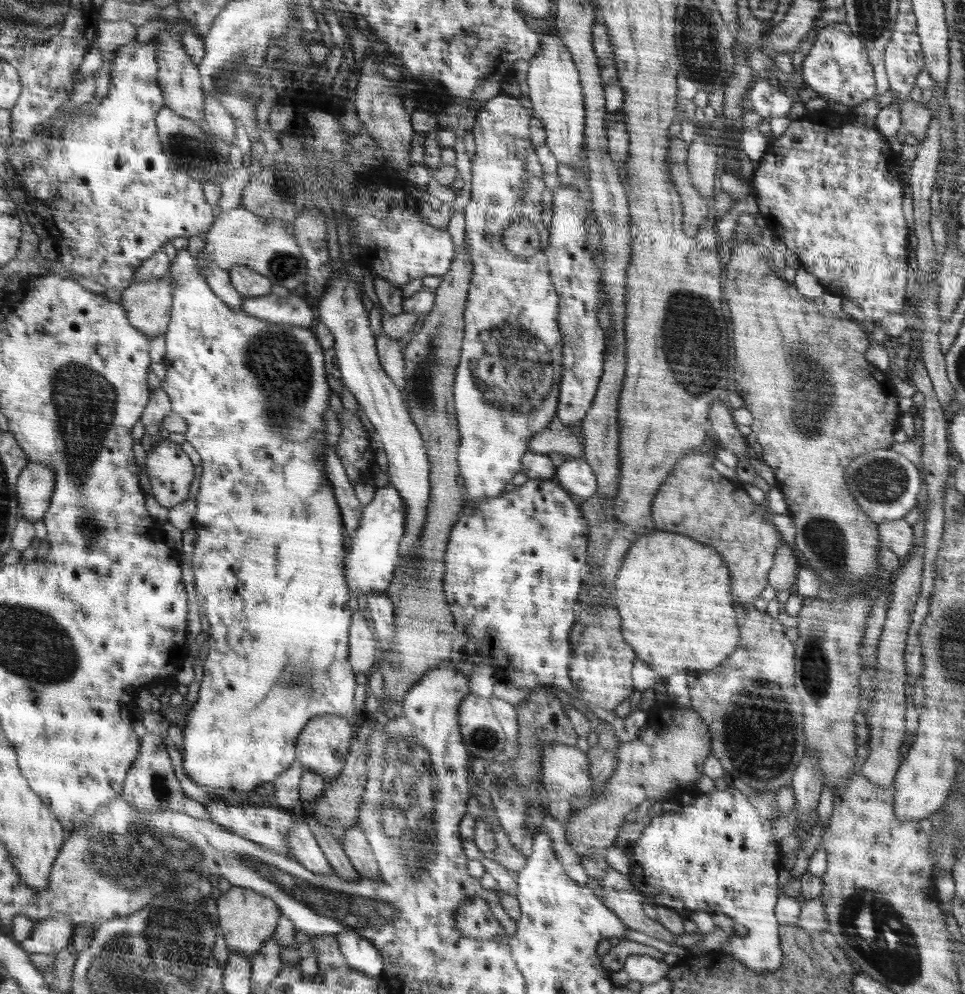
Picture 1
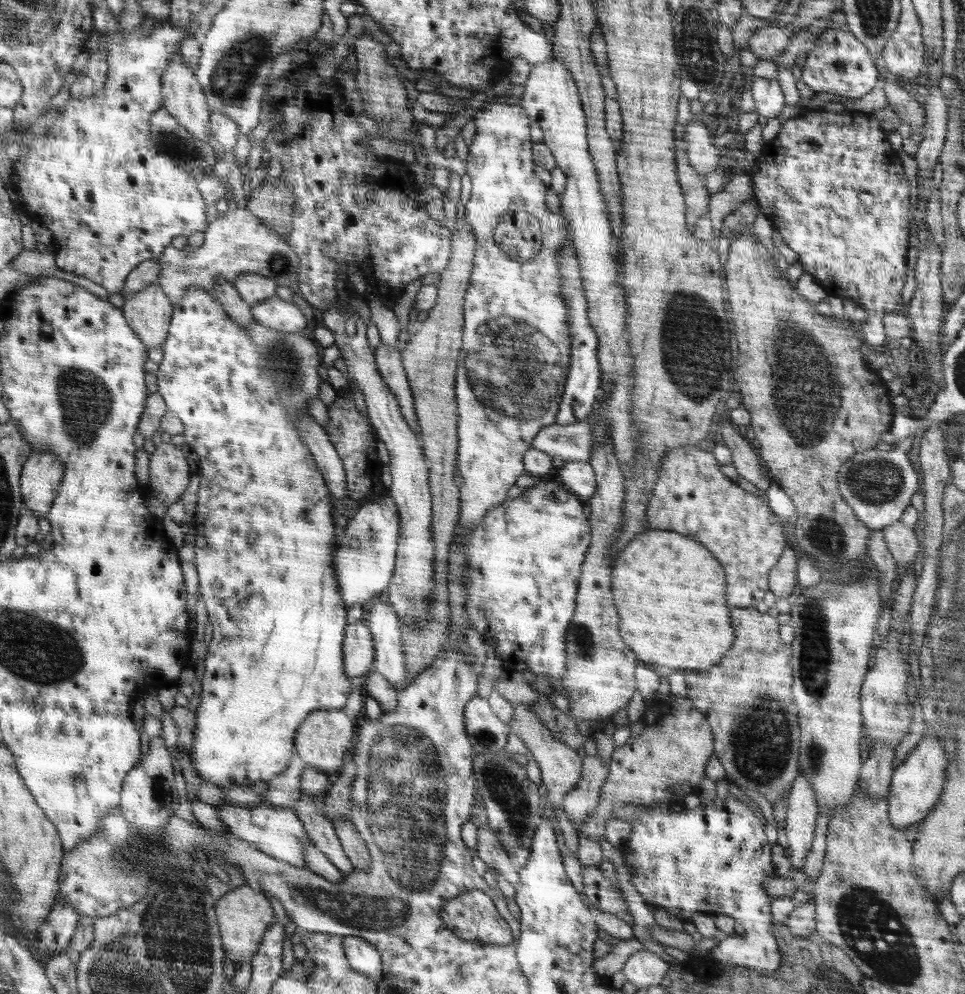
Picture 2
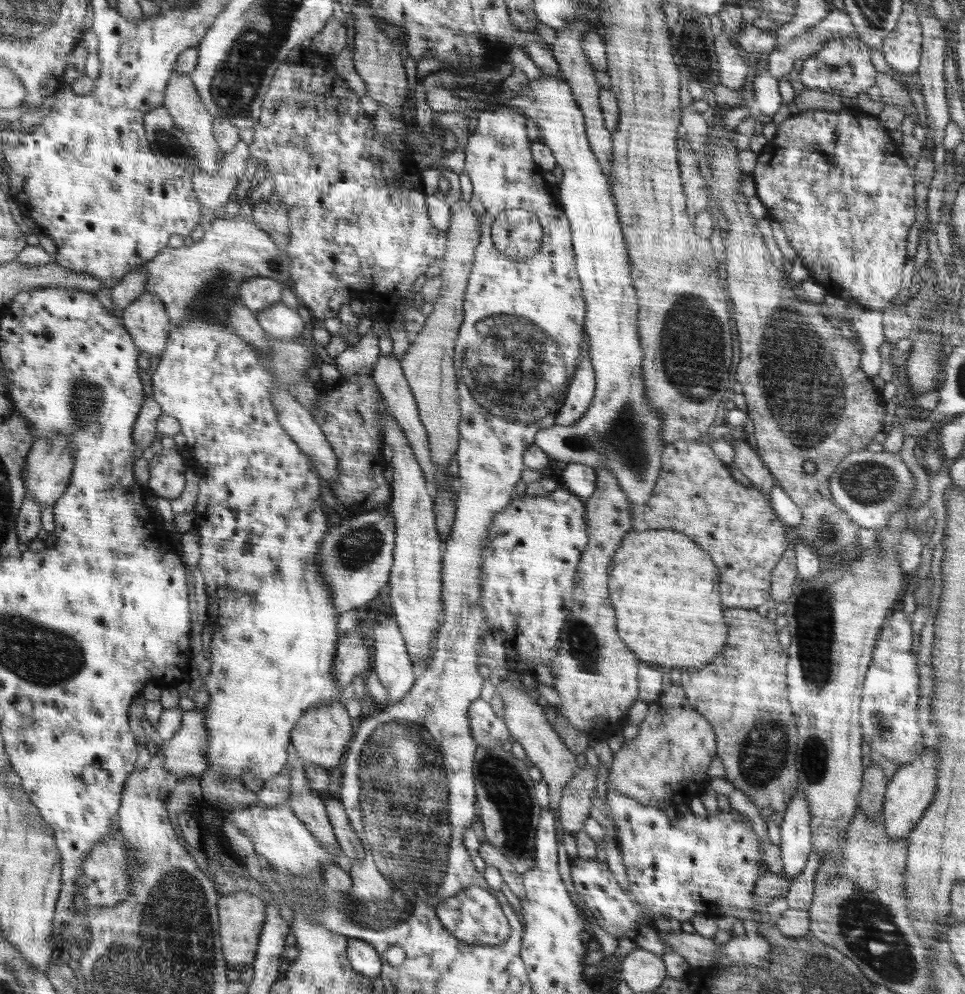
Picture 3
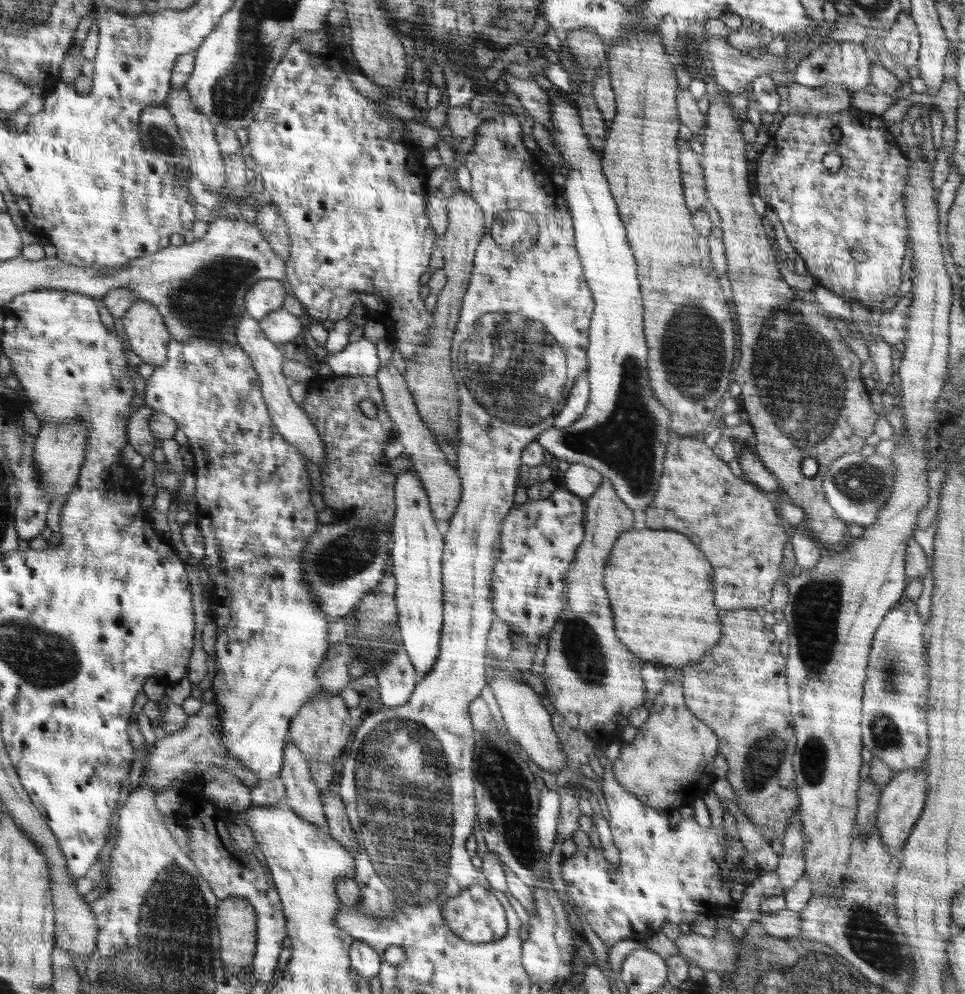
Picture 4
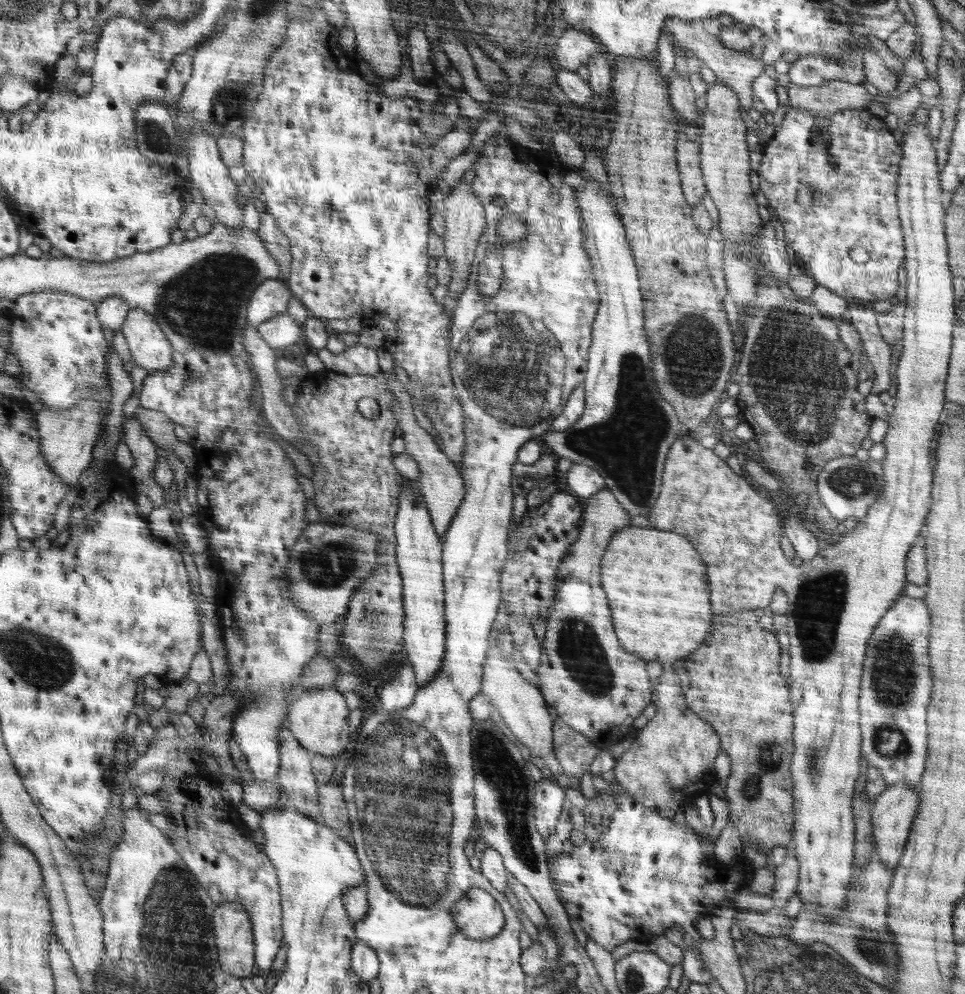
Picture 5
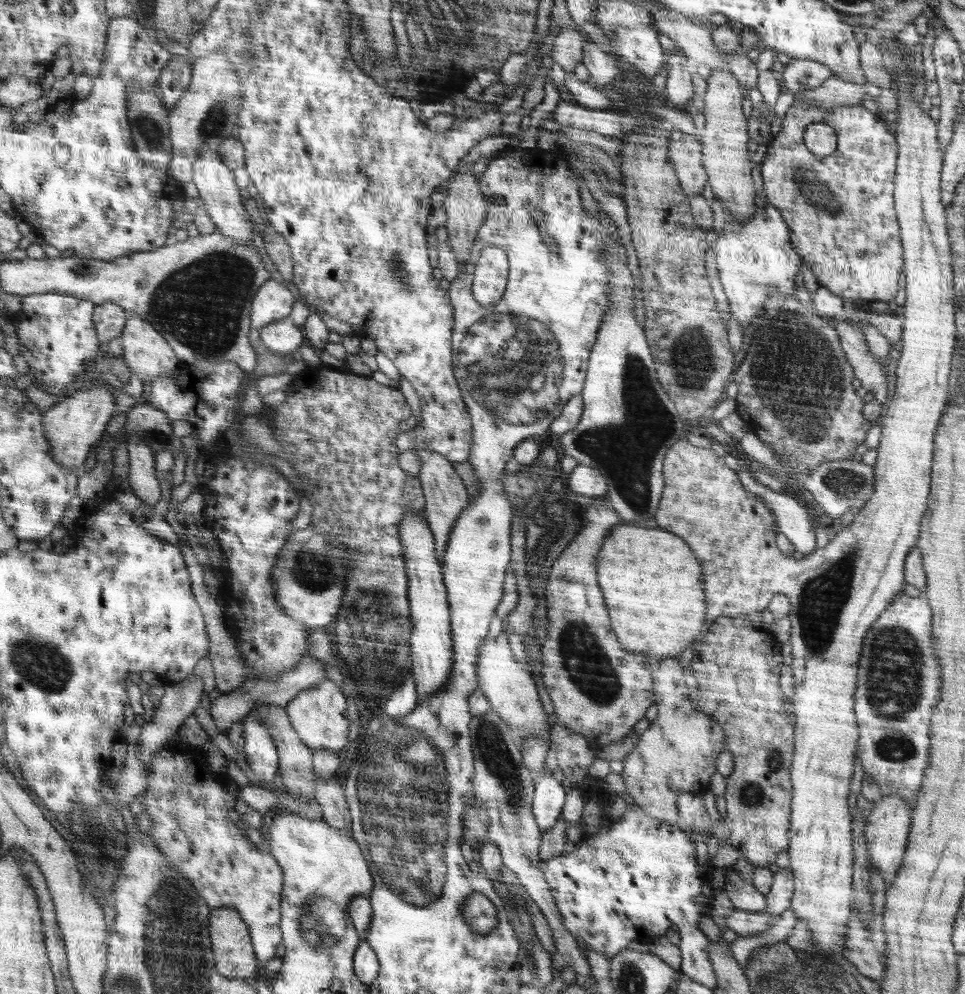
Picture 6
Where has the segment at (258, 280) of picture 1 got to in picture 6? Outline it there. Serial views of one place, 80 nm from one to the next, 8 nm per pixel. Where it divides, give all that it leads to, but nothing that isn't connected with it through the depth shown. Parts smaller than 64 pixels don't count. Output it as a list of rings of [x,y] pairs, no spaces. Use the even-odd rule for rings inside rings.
[[[273,279],[266,281],[252,302],[252,328],[263,326],[290,316],[294,308],[294,294]]]

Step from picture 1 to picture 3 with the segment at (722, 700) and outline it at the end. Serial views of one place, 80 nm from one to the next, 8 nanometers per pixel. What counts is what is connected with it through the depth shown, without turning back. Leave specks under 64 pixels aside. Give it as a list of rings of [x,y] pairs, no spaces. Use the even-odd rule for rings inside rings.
[[[728,610],[728,626],[732,626],[732,634],[728,634],[728,646],[724,654],[720,654],[712,666],[702,670],[684,670],[681,685],[687,691],[694,709],[716,728],[717,756],[725,766],[724,778],[760,808],[765,821],[773,820],[781,825],[799,786],[795,767],[798,731],[786,684],[786,664],[790,664],[790,655],[778,642],[774,621],[762,618],[756,614],[756,610]]]

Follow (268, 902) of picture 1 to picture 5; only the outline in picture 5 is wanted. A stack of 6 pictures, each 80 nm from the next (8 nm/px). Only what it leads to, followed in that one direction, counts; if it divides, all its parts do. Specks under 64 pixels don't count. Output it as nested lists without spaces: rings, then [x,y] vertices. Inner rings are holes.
[[[236,901],[220,903],[213,922],[223,971],[238,978],[251,977],[257,969],[255,933],[248,911]]]

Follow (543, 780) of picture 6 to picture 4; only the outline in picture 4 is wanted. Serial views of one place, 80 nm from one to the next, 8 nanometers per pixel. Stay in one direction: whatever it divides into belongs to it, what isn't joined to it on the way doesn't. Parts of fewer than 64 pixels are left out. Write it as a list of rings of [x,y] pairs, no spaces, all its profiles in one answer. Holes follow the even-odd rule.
[[[544,787],[540,791],[541,805],[538,812],[539,845],[545,857],[552,852],[554,838],[556,838],[556,820],[559,820],[560,793],[557,790]]]

